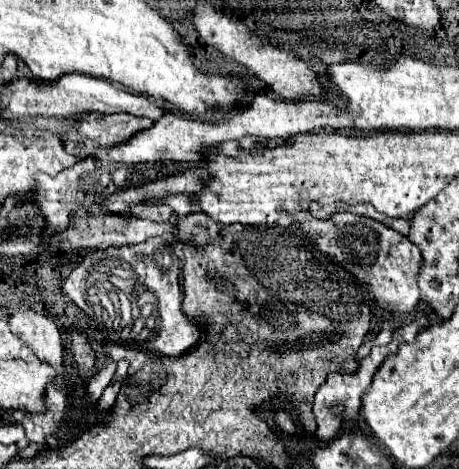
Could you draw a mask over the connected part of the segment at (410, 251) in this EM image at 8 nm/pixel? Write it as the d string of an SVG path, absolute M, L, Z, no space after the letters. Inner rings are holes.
M351 212L333 214L329 220L317 220L311 214L297 214L297 218L301 218L299 228L309 232L317 248L355 274L357 280L363 282L363 286L375 296L381 308L401 314L415 312L417 304L421 302L417 274L423 266L423 258L419 248L405 236L399 236L395 230L389 230L387 226L381 226L369 218L359 218Z

